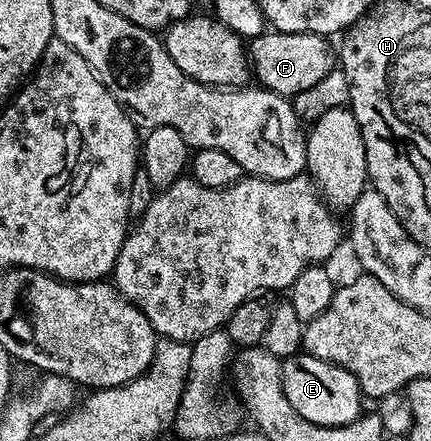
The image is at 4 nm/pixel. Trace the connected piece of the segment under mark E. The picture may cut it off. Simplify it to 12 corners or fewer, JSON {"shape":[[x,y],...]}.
{"shape":[[307,355],[283,358],[286,399],[315,425],[361,416],[350,371]]}

